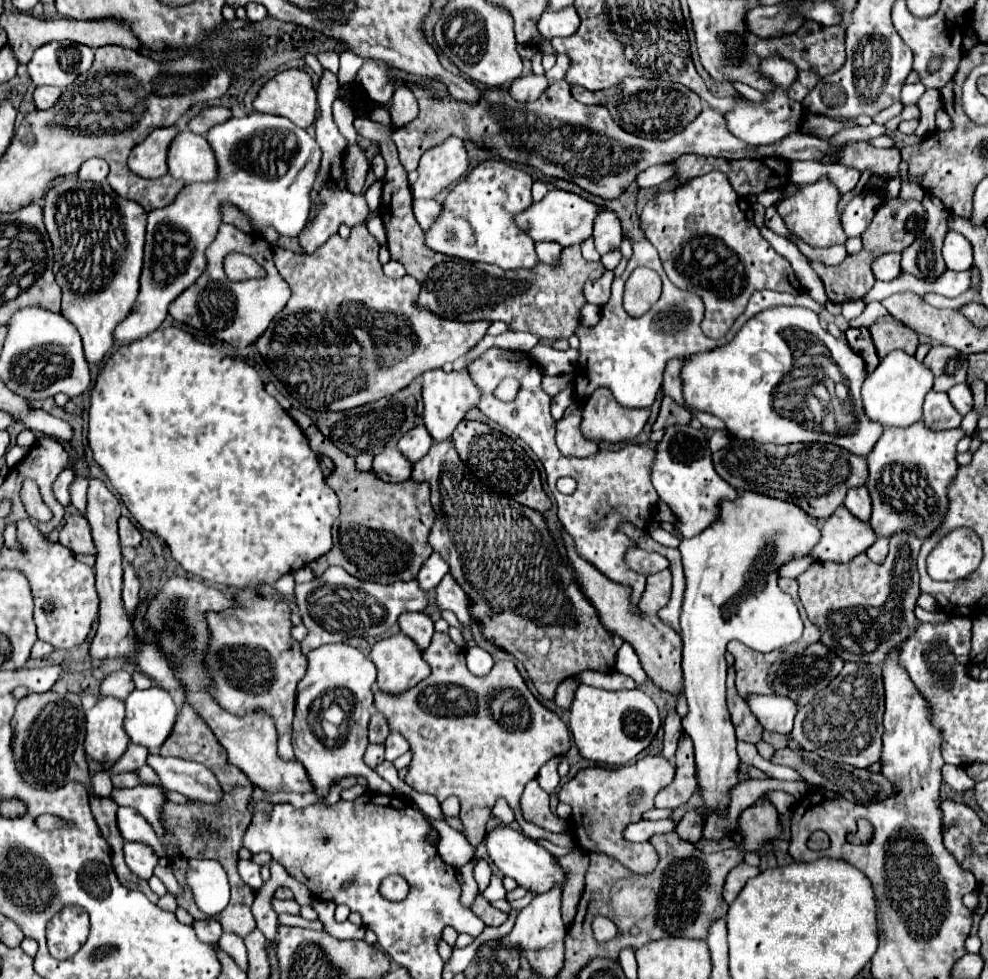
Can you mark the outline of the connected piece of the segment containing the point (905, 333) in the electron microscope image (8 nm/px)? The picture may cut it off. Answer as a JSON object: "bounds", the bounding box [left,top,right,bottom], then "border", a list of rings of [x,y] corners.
{"bounds":[870,315,918,359],"border":[[[884,315],[880,317],[872,327],[870,327],[874,345],[878,349],[878,355],[882,359],[882,355],[888,355],[894,349],[902,349],[908,355],[914,355],[916,347],[918,347],[918,333],[912,331],[910,327],[906,327],[904,323],[900,323],[896,317],[892,315]]]}

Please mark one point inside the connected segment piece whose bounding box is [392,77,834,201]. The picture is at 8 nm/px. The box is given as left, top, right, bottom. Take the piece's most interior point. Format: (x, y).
(557, 135)

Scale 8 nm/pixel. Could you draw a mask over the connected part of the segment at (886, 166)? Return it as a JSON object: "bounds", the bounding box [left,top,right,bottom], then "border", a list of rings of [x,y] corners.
{"bounds":[840,141,902,177],"border":[[[858,141],[858,143],[848,143],[844,149],[840,149],[840,161],[860,171],[870,169],[874,175],[890,173],[892,177],[898,177],[898,165],[902,159],[896,147],[876,149],[866,141]]]}

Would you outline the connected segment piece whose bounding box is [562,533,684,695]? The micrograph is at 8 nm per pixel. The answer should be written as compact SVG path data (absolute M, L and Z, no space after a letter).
M562 533L562 541L566 545L568 551L568 561L572 565L572 571L576 575L576 583L580 585L582 593L586 595L586 599L592 603L592 607L598 611L600 623L608 629L608 633L622 637L626 643L632 645L632 649L636 651L642 669L646 671L646 675L664 691L670 691L672 695L682 691L684 679L682 679L682 639L680 635L668 627L662 619L646 615L642 611L638 611L638 605L630 603L630 593L632 589L626 585L620 585L612 579L606 579L606 575L602 575L592 563L588 563L586 559L582 559L576 551L576 545L572 541L572 537L568 533Z

